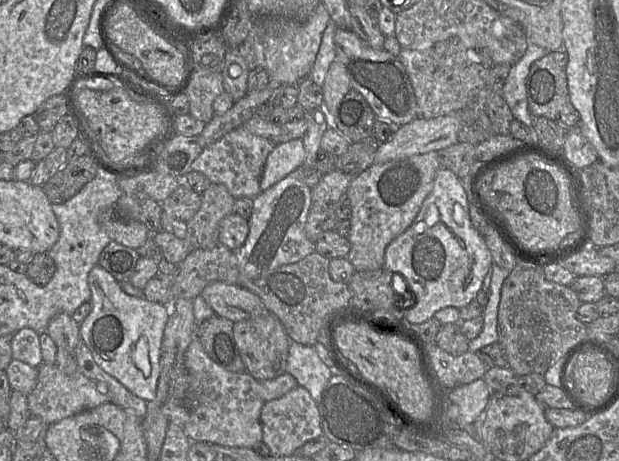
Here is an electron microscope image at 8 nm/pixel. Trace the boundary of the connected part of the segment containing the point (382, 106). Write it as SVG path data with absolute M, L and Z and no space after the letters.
M337 28L334 35L334 44L336 49L336 57L334 60L342 63L345 66L350 79L351 88L362 94L378 119L387 121L395 127L399 127L408 124L419 116L419 106L417 104L414 90L405 67L397 59L397 57L384 49L373 49L367 43L361 40L357 34L347 29Z

